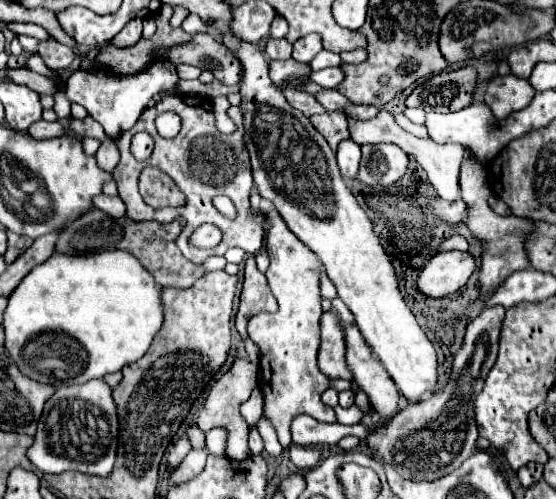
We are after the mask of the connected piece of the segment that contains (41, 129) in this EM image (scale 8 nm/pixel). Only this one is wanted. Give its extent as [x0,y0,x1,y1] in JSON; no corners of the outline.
[30,121,68,139]

